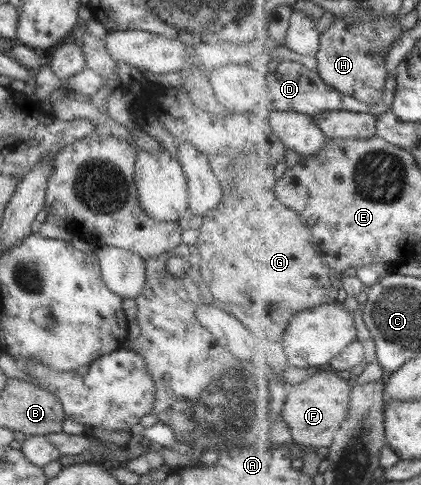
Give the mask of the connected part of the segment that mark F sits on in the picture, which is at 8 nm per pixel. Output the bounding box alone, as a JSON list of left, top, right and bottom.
[284,370,353,448]

